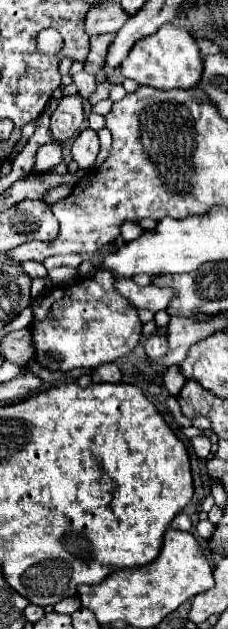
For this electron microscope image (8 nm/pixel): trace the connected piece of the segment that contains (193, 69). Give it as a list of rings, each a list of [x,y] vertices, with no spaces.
[[[165,24],[153,36],[145,36],[137,40],[131,52],[127,54],[127,58],[121,62],[123,78],[131,78],[137,84],[147,84],[161,90],[193,88],[201,78],[201,70],[203,70],[203,62],[195,38],[187,30],[175,24]]]

